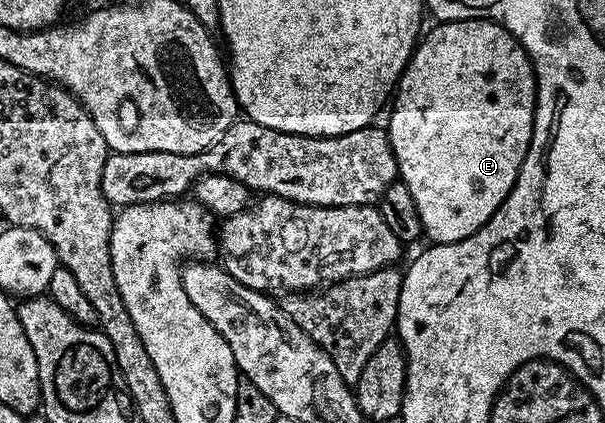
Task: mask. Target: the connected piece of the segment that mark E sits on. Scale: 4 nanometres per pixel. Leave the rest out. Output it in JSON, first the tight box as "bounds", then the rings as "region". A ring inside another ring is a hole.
{"bounds":[385,21,535,245],"region":[[[444,21],[434,27],[422,34],[411,62],[403,69],[390,106],[391,122],[385,128],[399,165],[398,180],[409,187],[413,203],[417,203],[424,234],[434,244],[444,245],[473,235],[509,195],[531,146],[535,69],[523,44],[495,21]]]}

